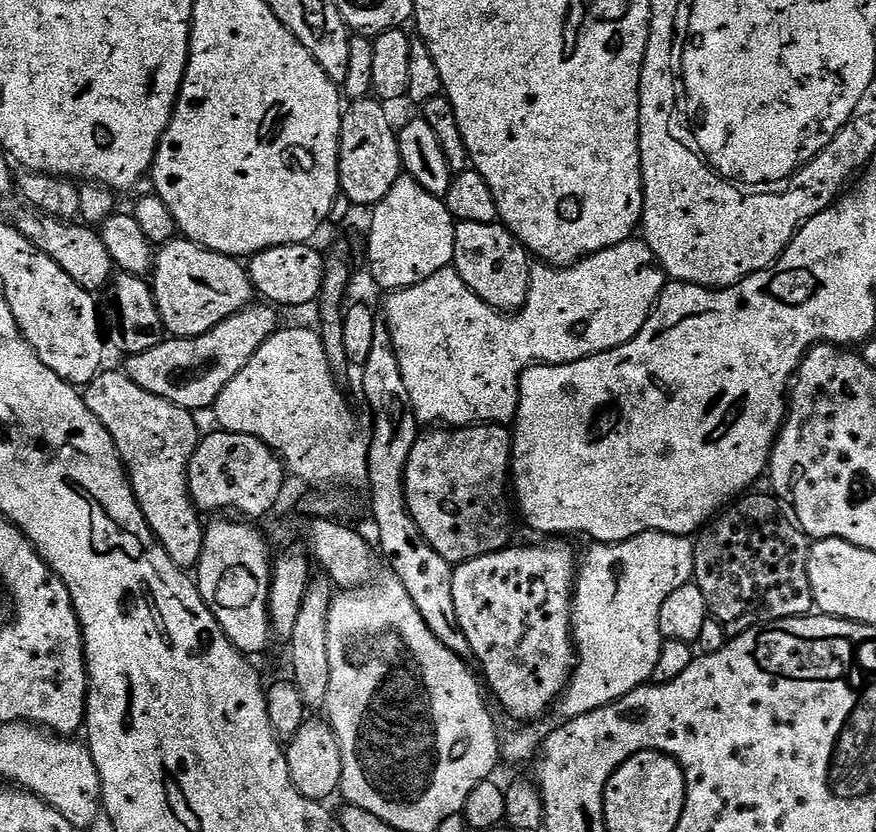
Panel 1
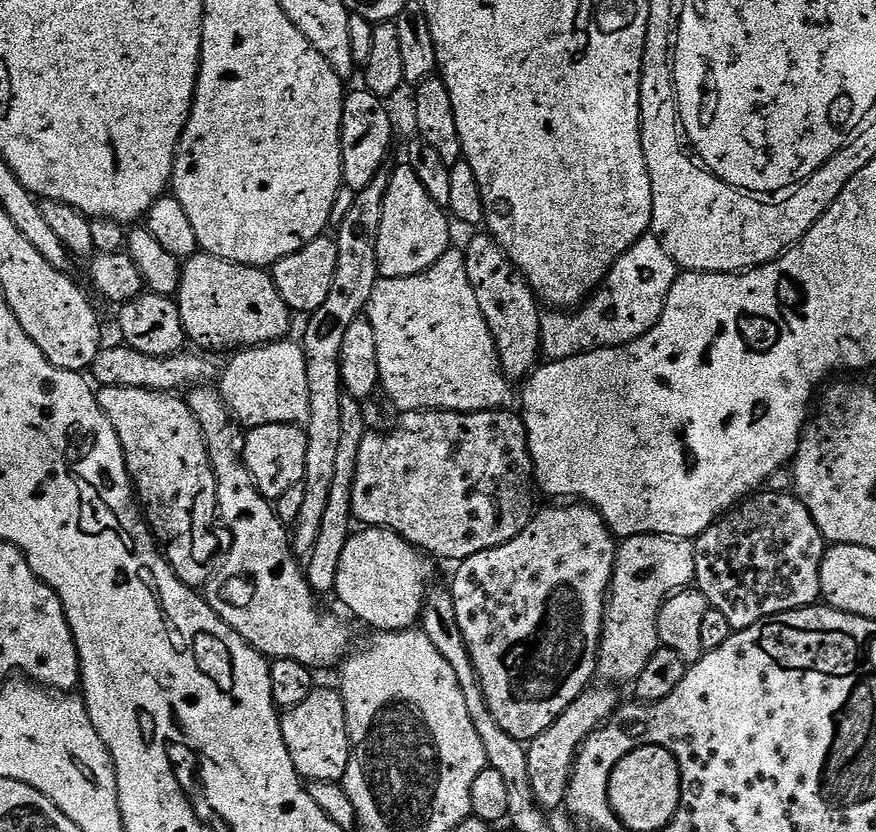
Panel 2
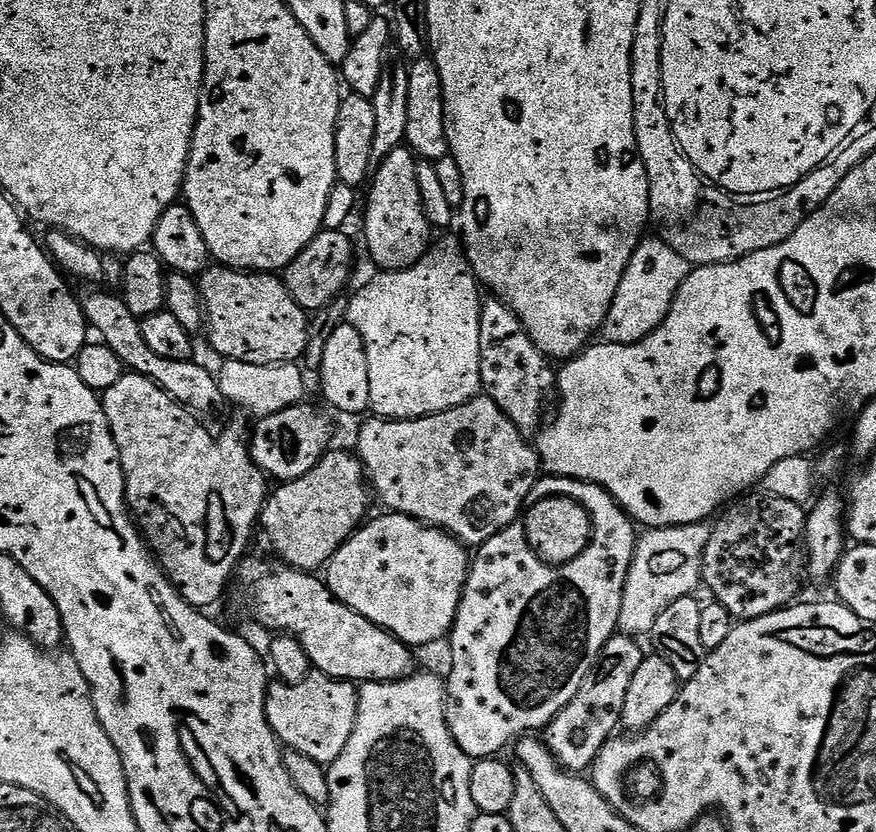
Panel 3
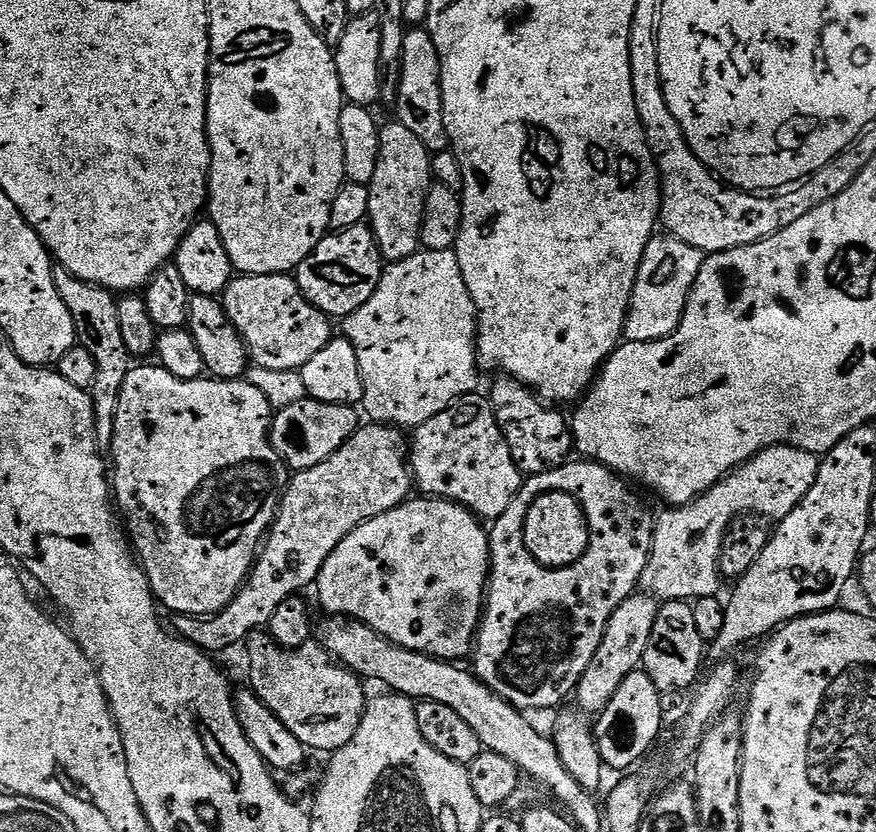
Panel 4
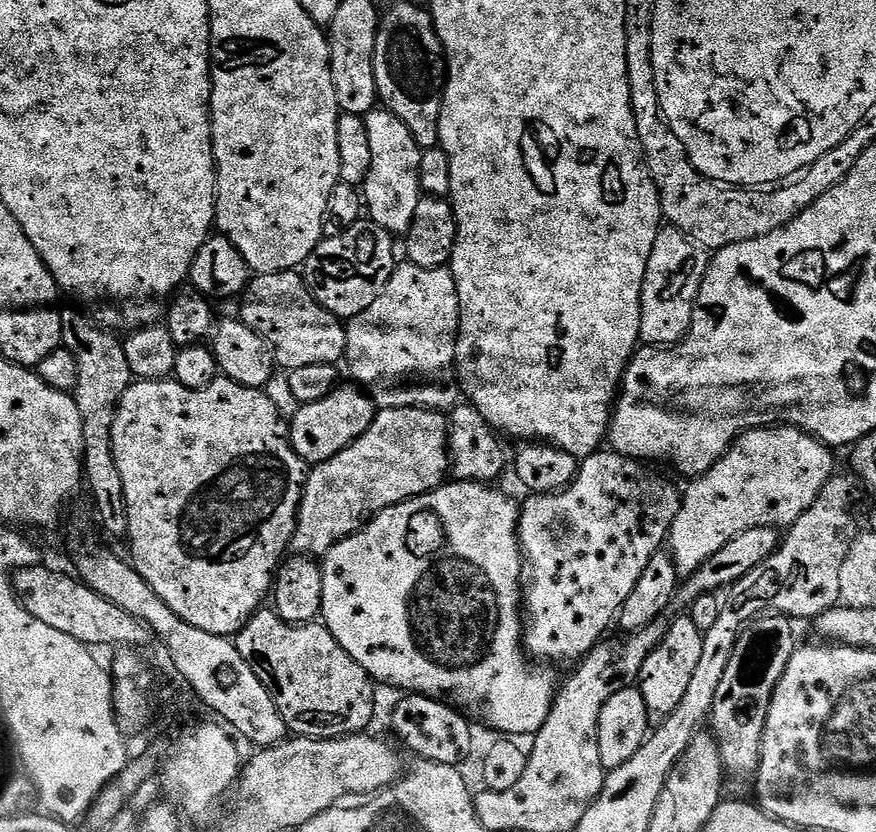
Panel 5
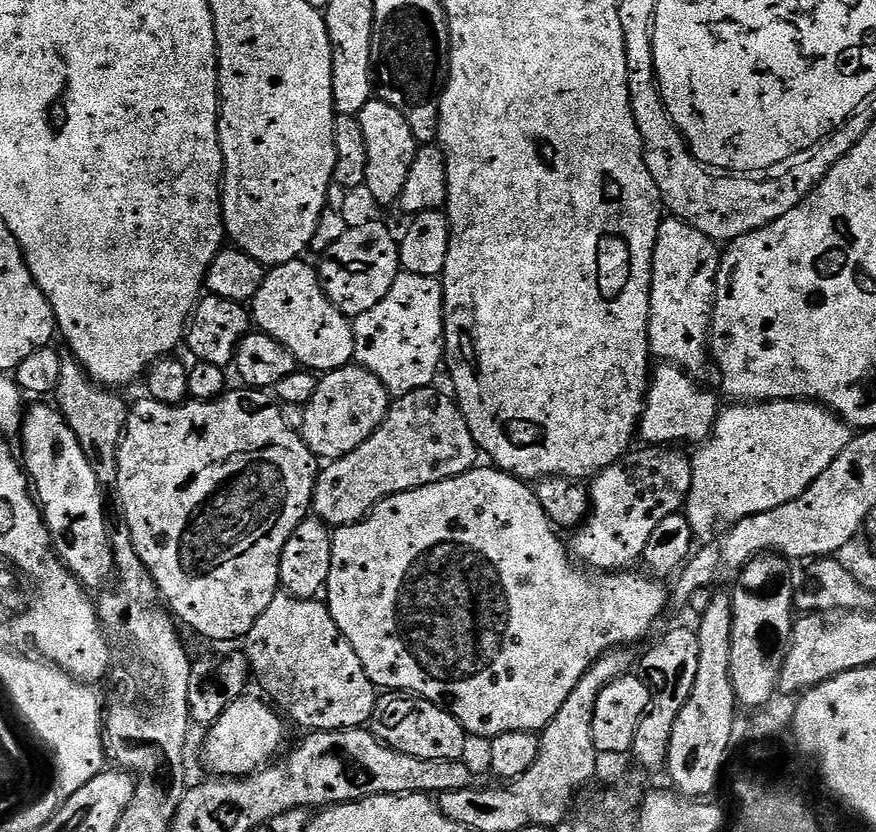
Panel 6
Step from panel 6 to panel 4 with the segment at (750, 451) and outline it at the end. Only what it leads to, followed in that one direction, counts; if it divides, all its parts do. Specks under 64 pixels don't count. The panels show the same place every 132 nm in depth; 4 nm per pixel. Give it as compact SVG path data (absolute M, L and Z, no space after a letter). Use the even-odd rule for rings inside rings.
M775 444L773 448L764 448L753 460L748 460L735 468L723 480L710 490L703 492L697 500L691 500L689 504L681 504L673 507L668 512L659 513L656 520L656 533L652 539L652 553L648 559L648 565L644 571L642 588L645 593L656 597L657 601L667 602L670 600L683 600L695 602L704 596L717 595L721 590L720 583L720 551L724 545L724 535L737 516L755 514L767 518L772 522L779 522L790 514L810 494L810 486L818 478L821 457L813 452L791 448L785 444Z

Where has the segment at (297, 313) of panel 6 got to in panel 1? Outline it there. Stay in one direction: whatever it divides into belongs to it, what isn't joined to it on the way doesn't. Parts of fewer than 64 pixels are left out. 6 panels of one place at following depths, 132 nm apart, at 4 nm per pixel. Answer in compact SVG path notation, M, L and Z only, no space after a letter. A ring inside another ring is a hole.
M187 238L159 245L150 283L165 333L172 338L206 334L206 330L238 314L254 300L252 279L237 257L212 252Z

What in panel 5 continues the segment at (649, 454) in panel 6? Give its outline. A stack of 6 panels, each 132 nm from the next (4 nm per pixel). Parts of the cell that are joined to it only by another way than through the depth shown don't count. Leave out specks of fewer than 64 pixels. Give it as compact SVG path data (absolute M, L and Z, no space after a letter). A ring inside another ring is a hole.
M601 450L595 452L593 456L586 456L580 460L580 468L576 472L574 482L568 487L558 492L532 494L527 497L528 501L523 501L519 530L520 550L523 563L526 565L526 583L522 588L522 643L529 657L540 662L551 662L553 665L569 664L569 666L583 660L607 637L604 635L607 634L608 627L614 624L618 613L623 610L626 598L630 598L634 586L638 586L638 578L642 578L642 570L646 570L650 558L654 558L654 554L665 547L668 531L671 530L674 518L680 509L682 492L679 487L676 489L666 477L659 476L648 468L651 467L647 463L631 460L629 456L611 450Z

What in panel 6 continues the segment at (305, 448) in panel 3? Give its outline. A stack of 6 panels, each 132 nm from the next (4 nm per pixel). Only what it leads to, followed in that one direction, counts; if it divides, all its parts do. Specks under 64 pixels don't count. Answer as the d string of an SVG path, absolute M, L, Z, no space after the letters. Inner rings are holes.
M353 362L319 377L314 398L303 405L304 421L298 424L298 431L317 458L331 462L358 450L382 426L389 407L388 387L370 370Z

